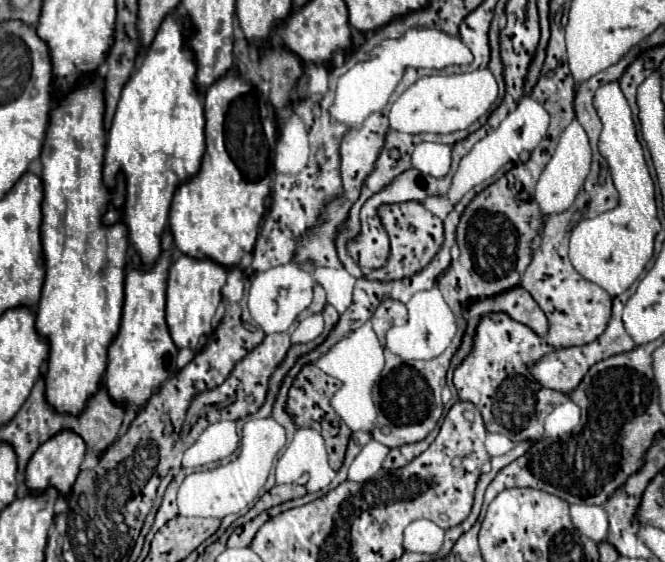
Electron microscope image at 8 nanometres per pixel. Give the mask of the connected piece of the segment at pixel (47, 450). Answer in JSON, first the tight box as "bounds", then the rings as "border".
{"bounds":[26,431,86,495],"border":[[[58,431],[52,439],[48,439],[48,443],[42,443],[38,451],[32,455],[32,459],[28,461],[28,469],[26,469],[28,489],[44,491],[44,487],[54,485],[60,491],[60,495],[68,495],[72,483],[80,473],[84,451],[86,451],[86,443],[80,439],[80,435],[76,435],[74,431]]]}

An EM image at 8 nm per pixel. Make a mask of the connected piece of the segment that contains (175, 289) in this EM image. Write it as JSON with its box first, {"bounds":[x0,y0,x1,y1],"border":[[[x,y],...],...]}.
{"bounds":[166,255,226,349],"border":[[[180,255],[168,271],[168,293],[166,293],[166,323],[178,349],[198,349],[202,337],[212,333],[212,317],[222,301],[222,287],[226,285],[226,269],[210,259],[194,259]]]}

